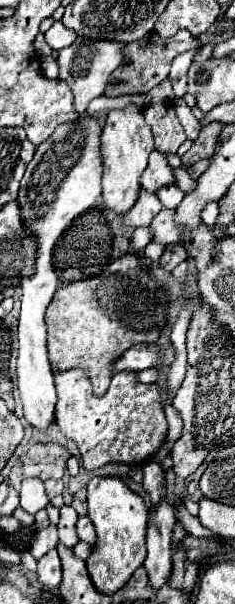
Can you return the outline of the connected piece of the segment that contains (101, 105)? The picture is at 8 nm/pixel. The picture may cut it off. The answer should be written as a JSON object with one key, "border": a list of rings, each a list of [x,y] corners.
{"border":[[[101,95],[101,97],[97,97],[97,99],[93,99],[93,101],[89,103],[89,107],[87,107],[85,113],[89,113],[89,115],[107,113],[107,111],[111,111],[111,109],[123,109],[127,103],[143,105],[143,99],[145,99],[145,97],[135,97],[135,99],[133,99],[133,97],[119,97],[119,99],[111,99],[111,97]]]}

